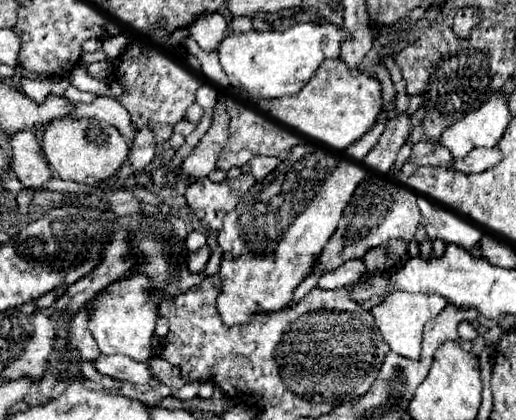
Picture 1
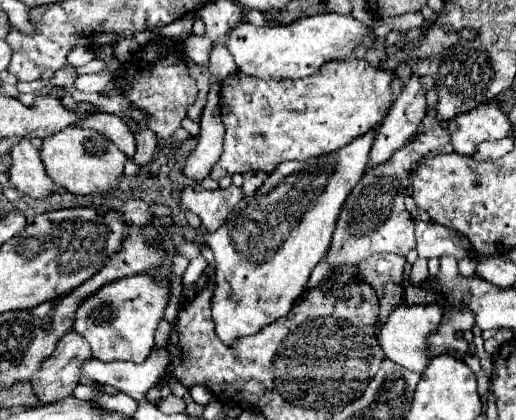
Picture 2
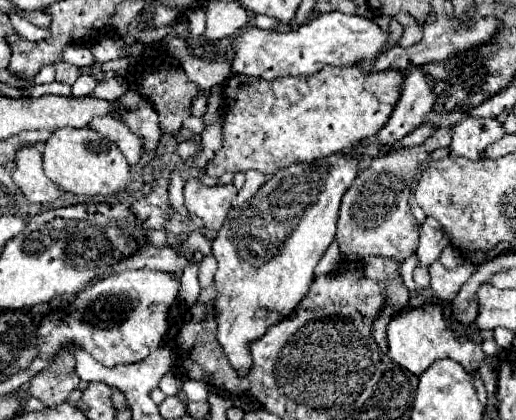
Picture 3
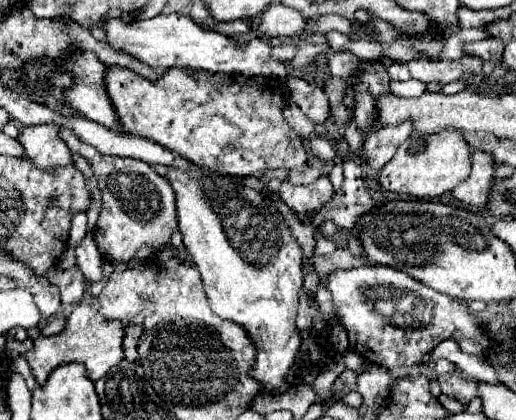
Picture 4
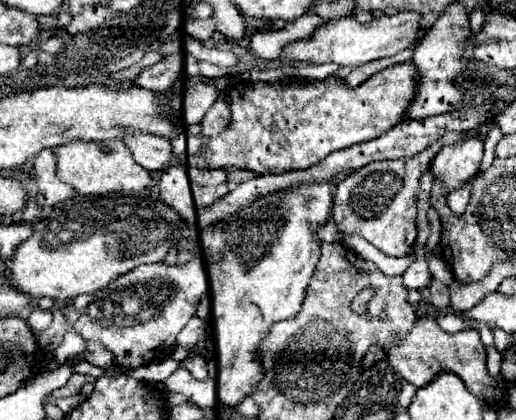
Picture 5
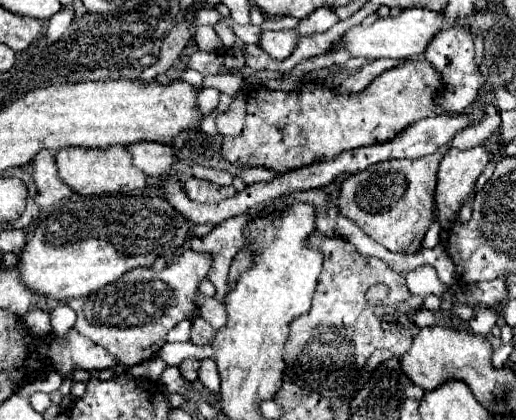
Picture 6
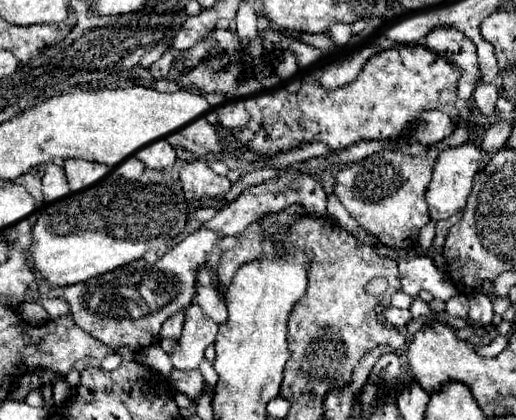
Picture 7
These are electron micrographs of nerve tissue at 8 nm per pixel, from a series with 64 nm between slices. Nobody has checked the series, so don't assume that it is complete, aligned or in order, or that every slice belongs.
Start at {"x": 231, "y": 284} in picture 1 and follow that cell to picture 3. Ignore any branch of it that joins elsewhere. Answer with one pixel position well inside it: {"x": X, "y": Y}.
{"x": 266, "y": 255}

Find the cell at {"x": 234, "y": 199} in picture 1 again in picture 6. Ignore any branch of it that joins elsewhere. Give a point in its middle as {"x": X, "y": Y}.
{"x": 202, "y": 192}

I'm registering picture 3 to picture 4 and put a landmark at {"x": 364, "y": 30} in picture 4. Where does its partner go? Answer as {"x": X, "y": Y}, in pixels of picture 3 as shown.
{"x": 151, "y": 30}

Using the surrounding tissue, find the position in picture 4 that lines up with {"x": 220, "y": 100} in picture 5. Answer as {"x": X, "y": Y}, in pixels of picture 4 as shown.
{"x": 285, "y": 99}

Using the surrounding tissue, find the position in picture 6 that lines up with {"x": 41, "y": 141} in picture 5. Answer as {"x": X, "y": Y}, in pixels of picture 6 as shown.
{"x": 36, "y": 142}

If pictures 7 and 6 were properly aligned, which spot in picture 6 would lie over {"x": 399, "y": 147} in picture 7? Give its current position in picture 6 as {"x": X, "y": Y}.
{"x": 403, "y": 155}

